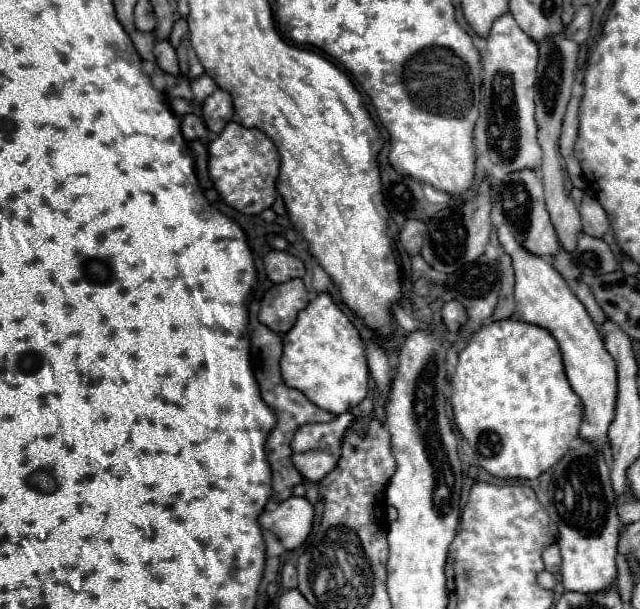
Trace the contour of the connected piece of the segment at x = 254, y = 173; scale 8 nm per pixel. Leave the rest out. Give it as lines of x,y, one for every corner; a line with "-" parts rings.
229,122
209,144
209,176
225,204
243,214
261,214
275,202
275,180
279,174
279,154
275,144
257,128

